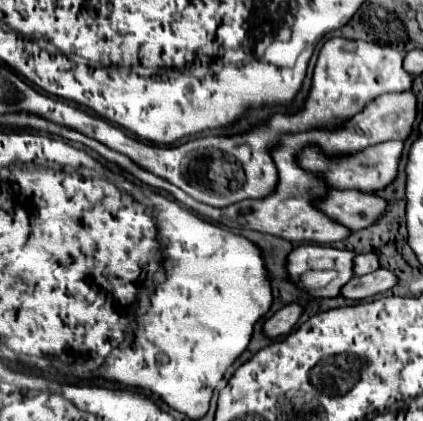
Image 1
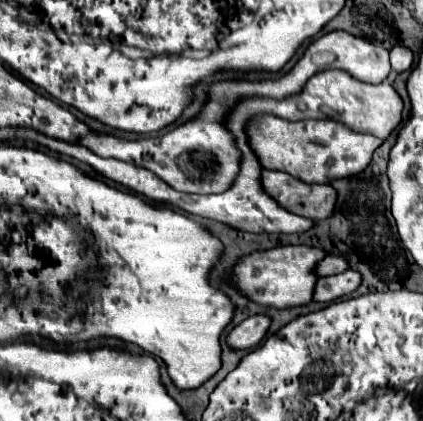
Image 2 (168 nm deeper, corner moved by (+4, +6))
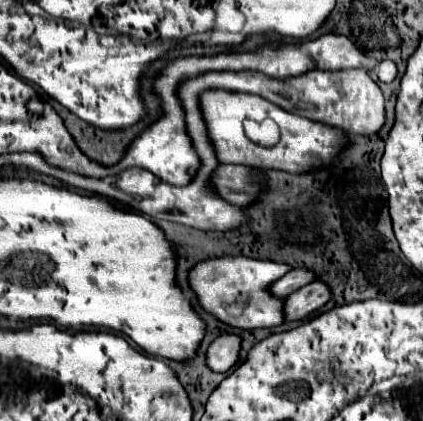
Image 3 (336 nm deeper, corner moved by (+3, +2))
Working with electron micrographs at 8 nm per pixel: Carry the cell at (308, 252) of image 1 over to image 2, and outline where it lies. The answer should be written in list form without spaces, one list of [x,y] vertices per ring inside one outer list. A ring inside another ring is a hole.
[[[285,245],[275,247],[269,251],[255,251],[247,257],[243,257],[235,269],[235,285],[253,301],[277,309],[293,307],[293,305],[305,305],[313,299],[315,285],[319,281],[319,275],[315,275],[317,263],[327,253],[319,247],[309,245]]]

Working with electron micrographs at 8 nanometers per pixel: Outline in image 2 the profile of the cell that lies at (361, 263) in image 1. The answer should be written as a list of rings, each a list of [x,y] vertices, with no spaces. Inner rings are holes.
[[[327,255],[319,265],[317,265],[317,275],[325,277],[325,275],[337,275],[349,269],[349,261],[347,257],[339,257],[339,255]]]

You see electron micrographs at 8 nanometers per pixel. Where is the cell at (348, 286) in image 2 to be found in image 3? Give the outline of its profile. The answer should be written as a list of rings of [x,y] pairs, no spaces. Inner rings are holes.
[[[320,281],[308,283],[300,287],[296,293],[290,293],[284,299],[282,311],[284,311],[284,321],[298,321],[310,315],[312,311],[320,309],[330,301],[330,289],[328,285],[322,285]]]

